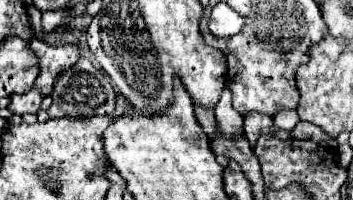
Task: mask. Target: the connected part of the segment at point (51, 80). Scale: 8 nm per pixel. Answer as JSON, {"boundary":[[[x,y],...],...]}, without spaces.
{"boundary":[[[38,38],[31,40],[31,48],[37,52],[39,64],[41,64],[41,74],[35,80],[35,86],[43,90],[43,96],[49,96],[59,74],[67,72],[79,60],[79,48],[77,46],[49,46]]]}

